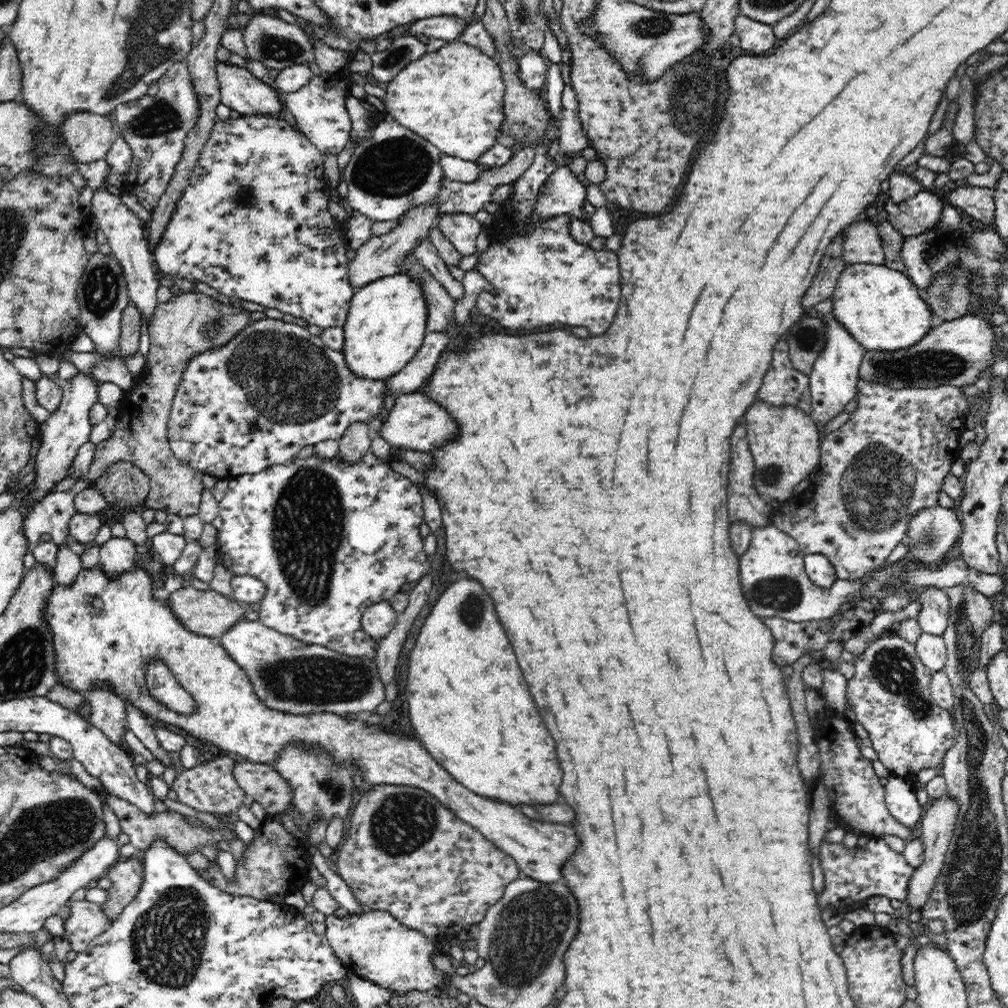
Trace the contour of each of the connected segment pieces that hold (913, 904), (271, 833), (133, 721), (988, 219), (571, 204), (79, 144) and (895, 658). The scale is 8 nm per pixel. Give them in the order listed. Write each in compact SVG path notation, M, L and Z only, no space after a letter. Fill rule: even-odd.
M948 795L940 799L935 799L935 801L924 810L923 817L920 821L922 827L920 838L924 845L924 860L920 866L914 868L915 871L912 876L910 876L908 886L906 886L906 898L900 900L901 904L906 905L906 909L908 909L911 915L921 910L936 884L937 876L941 873L942 867L944 866L945 854L953 837L956 814L956 801L950 799Z
M268 816L255 831L253 844L246 845L245 857L237 861L236 884L230 884L213 863L209 871L202 871L201 875L224 892L232 895L251 896L258 900L265 900L270 894L290 893L302 888L308 882L308 853L307 845L296 840L282 827L276 816Z
M123 700L123 702L127 717L127 727L134 732L135 736L151 752L154 758L164 765L164 768L175 766L172 759L170 759L170 753L159 745L154 729L152 729L152 725L143 715L143 712L140 712L129 700Z
M964 185L946 189L942 194L947 204L957 207L964 213L980 220L988 226L995 219L995 188Z
M569 164L560 165L540 191L535 216L548 218L570 214L576 218L586 202L586 187L581 176L574 173Z
M90 112L68 115L61 124L61 134L72 156L82 164L106 158L117 138L107 117Z
M884 632L879 637L874 636L868 642L868 646L865 650L857 656L854 662L855 672L852 678L848 679L846 682L846 706L850 710L856 713L856 719L864 730L868 732L868 736L872 741L871 747L874 749L878 760L880 760L884 766L889 770L891 776L903 777L910 779L915 776L919 770L922 768L935 768L939 769L940 764L944 758L944 755L948 752L948 749L956 742L957 730L955 729L954 716L950 709L946 710L940 708L940 705L933 699L931 693L931 680L933 675L933 670L928 668L918 656L916 652L915 645L908 642L905 638L898 635L891 635Z

